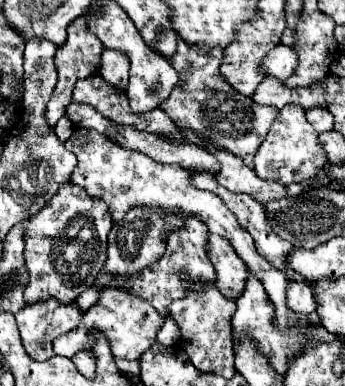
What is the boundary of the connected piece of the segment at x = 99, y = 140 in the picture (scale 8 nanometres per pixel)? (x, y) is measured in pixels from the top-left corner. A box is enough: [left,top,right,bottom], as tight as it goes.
[66,128,298,328]

